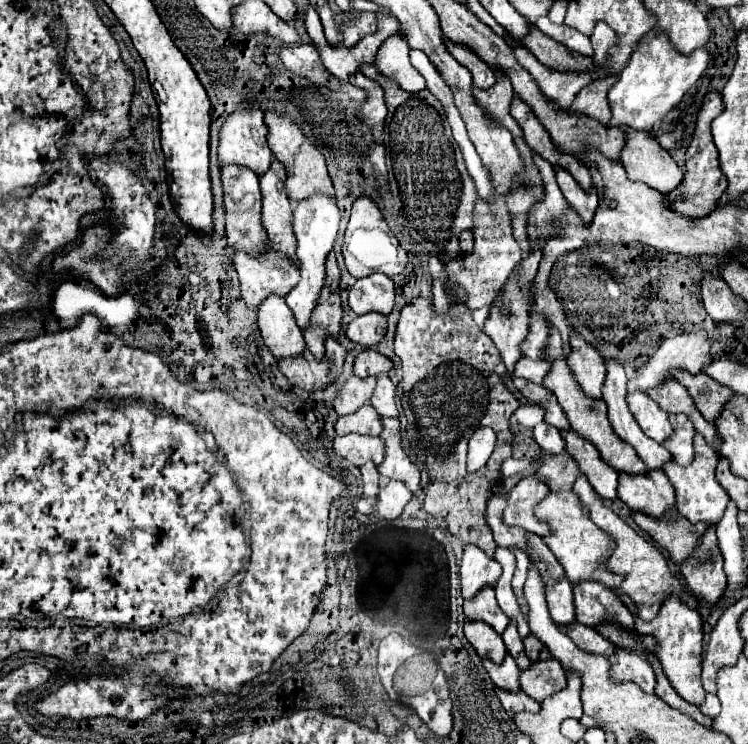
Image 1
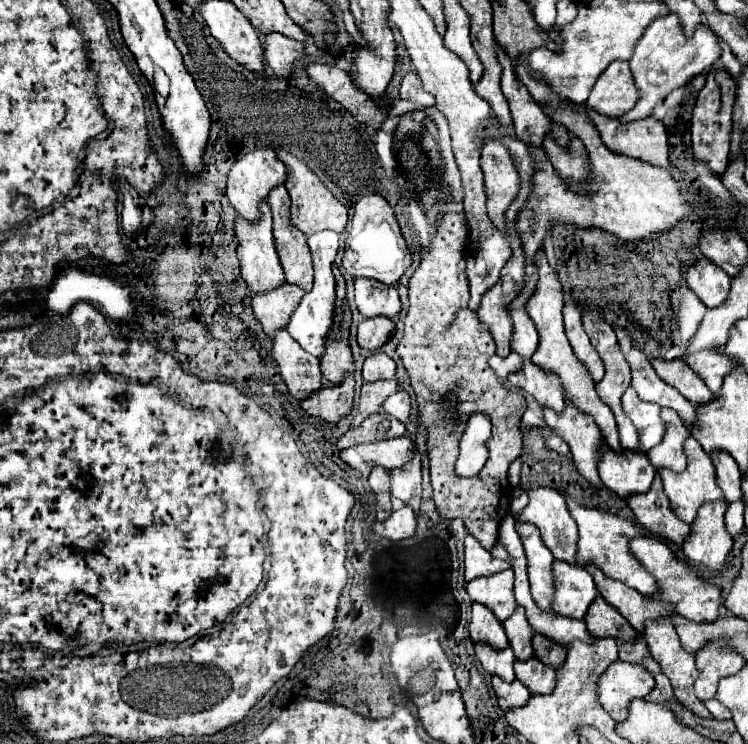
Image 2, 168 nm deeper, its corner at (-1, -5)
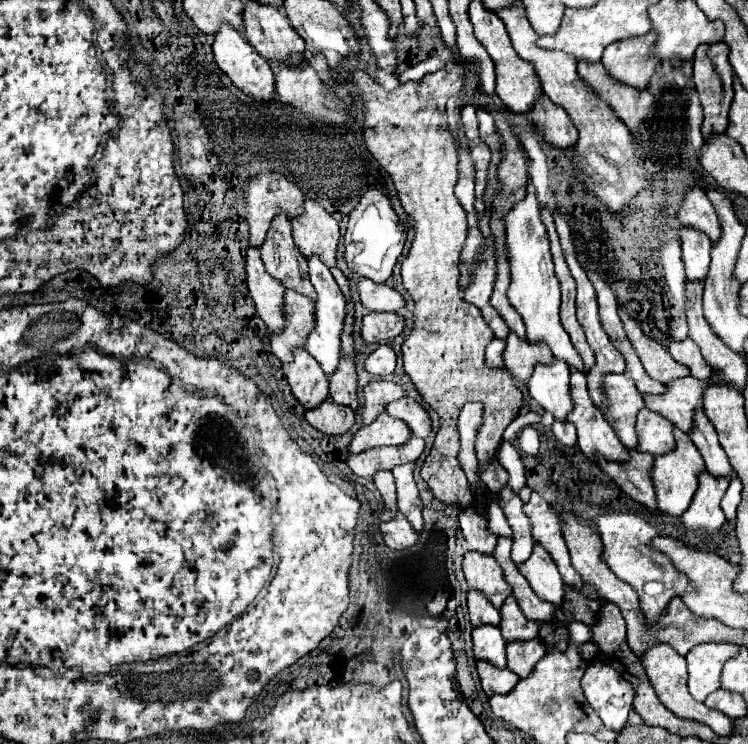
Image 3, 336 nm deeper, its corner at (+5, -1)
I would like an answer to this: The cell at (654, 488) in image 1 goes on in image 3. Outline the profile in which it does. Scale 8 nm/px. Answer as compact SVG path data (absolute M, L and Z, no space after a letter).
M571 369L571 397L573 397L575 409L571 411L567 421L577 427L577 447L581 449L581 453L587 459L591 459L593 463L597 463L599 457L605 461L617 461L617 463L623 463L625 459L629 459L629 449L621 443L621 439L617 437L617 433L609 425L609 421L603 417L603 413L593 405L589 393L587 393L585 375L581 371L575 371L575 369Z

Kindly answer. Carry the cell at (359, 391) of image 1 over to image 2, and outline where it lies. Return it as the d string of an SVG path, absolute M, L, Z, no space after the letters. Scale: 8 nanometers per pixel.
M395 379L391 381L373 381L373 383L363 383L361 387L361 399L359 399L359 411L353 419L353 427L359 427L369 415L379 413L381 405L385 399L393 393L399 391L399 383Z

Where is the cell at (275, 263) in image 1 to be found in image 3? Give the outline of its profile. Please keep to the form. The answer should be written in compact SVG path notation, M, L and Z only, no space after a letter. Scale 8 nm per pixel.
M287 289L283 299L283 315L285 327L281 333L271 331L271 349L281 363L289 363L293 359L291 349L303 347L305 337L313 327L313 301L293 289Z

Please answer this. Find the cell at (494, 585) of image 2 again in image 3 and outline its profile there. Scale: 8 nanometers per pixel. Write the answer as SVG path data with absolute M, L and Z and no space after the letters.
M471 551L463 559L463 573L469 589L481 591L495 609L501 609L503 601L511 595L511 587L505 583L503 569L491 555Z

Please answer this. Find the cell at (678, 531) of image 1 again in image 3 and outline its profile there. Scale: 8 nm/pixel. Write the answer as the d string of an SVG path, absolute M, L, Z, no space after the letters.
M633 449L629 463L609 463L609 461L601 459L599 467L617 483L617 487L627 497L645 505L651 513L659 513L657 503L655 503L657 501L655 489L653 489L653 481L651 481L653 455L639 453Z

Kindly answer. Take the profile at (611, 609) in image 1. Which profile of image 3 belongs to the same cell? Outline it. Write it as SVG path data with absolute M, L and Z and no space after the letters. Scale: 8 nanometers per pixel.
M535 543L531 557L523 565L519 565L519 571L525 575L539 599L561 607L565 597L565 581L561 579L551 555L539 543Z

